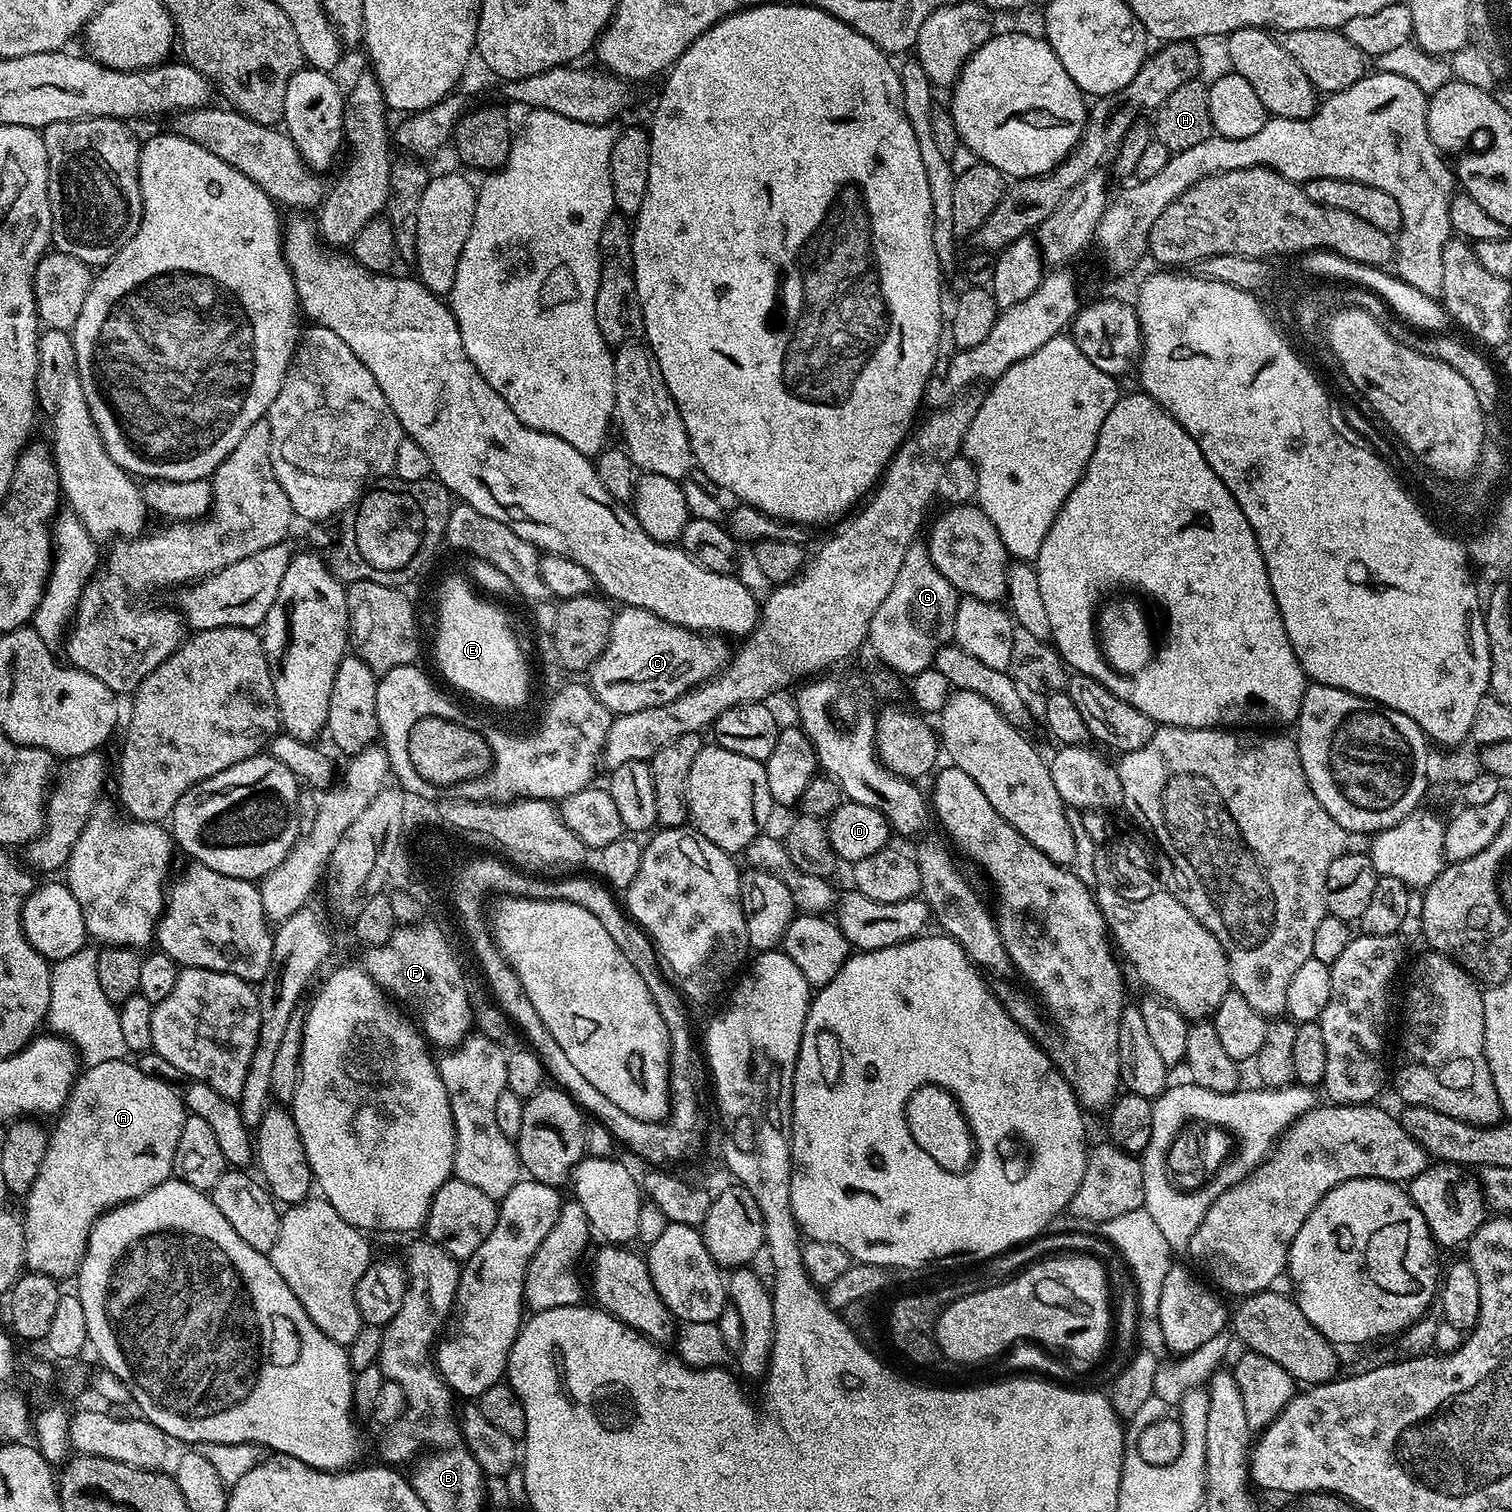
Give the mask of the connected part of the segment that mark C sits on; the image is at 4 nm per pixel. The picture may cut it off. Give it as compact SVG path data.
M621 607L612 617L606 650L591 666L590 687L598 702L614 714L630 714L674 702L674 698L723 671L730 660L730 648L728 652L723 642L719 635L692 632L658 618L650 610Z

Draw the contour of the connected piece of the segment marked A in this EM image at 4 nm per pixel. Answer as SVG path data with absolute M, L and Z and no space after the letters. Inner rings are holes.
M127 1059L89 1064L77 1075L76 1082L72 1085L72 1092L68 1096L68 1101L64 1103L63 1110L55 1117L54 1123L56 1125L50 1128L46 1154L42 1158L42 1166L38 1166L38 1176L34 1178L34 1184L30 1186L28 1195L23 1197L22 1200L22 1204L24 1204L24 1212L22 1211L24 1262L31 1271L53 1276L58 1282L63 1281L63 1276L75 1277L80 1270L80 1263L88 1245L88 1235L91 1234L92 1227L96 1224L98 1217L104 1215L108 1209L116 1207L117 1204L124 1204L127 1200L137 1200L142 1194L146 1194L160 1184L166 1183L167 1180L173 1179L174 1150L178 1150L178 1137L182 1134L186 1109L181 1093L179 1091L175 1092L172 1088L175 1087L167 1080L150 1078L147 1074L142 1074L142 1070L138 1070L135 1063L129 1062Z

